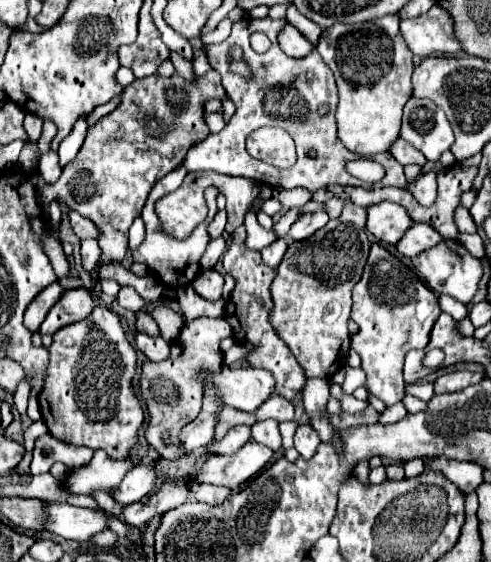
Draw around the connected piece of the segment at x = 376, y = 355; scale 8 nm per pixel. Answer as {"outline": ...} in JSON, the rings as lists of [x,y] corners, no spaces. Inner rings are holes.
{"outline":[[[374,243],[360,283],[352,291],[352,319],[360,331],[352,335],[350,349],[360,355],[366,373],[366,389],[388,407],[405,396],[403,365],[410,349],[424,349],[430,329],[440,315],[438,295],[432,293],[398,257]]]}

